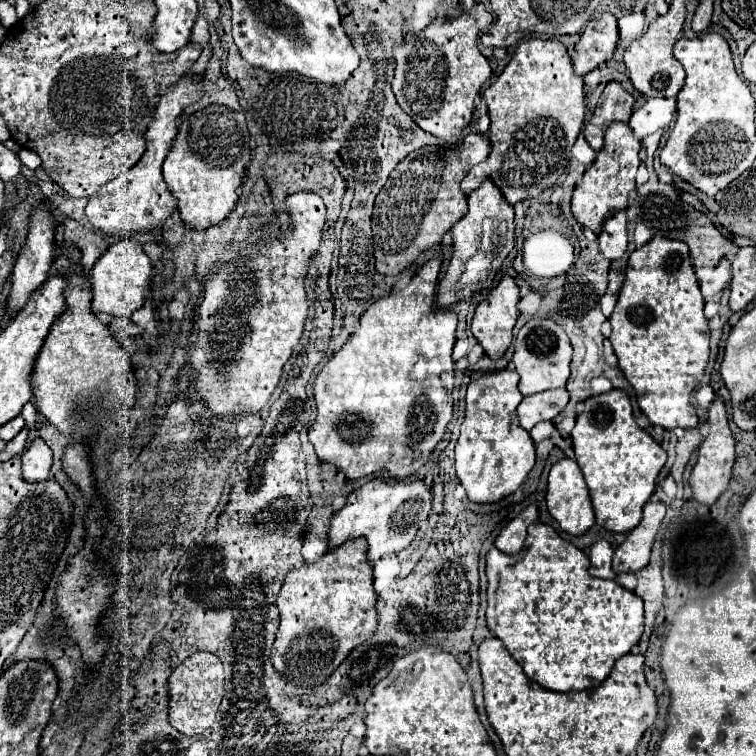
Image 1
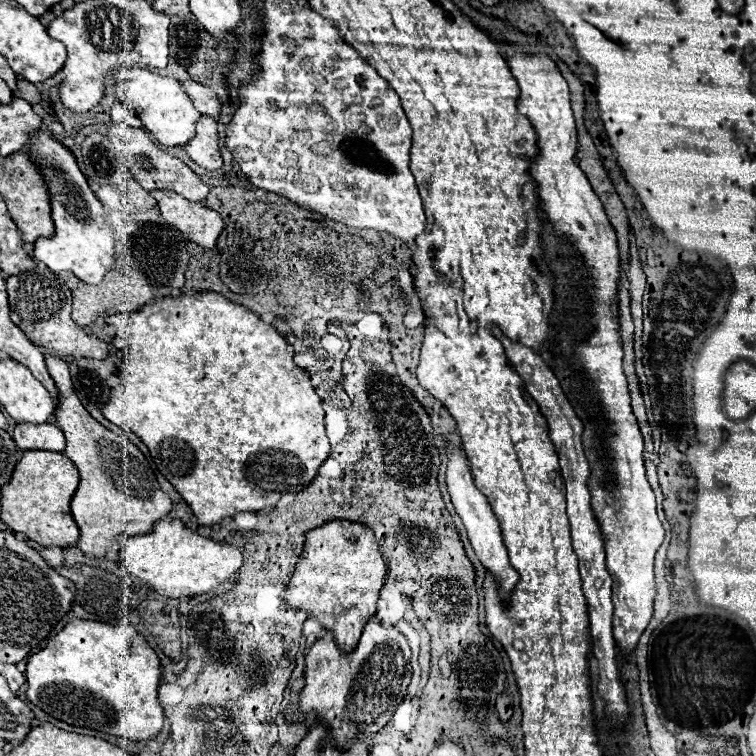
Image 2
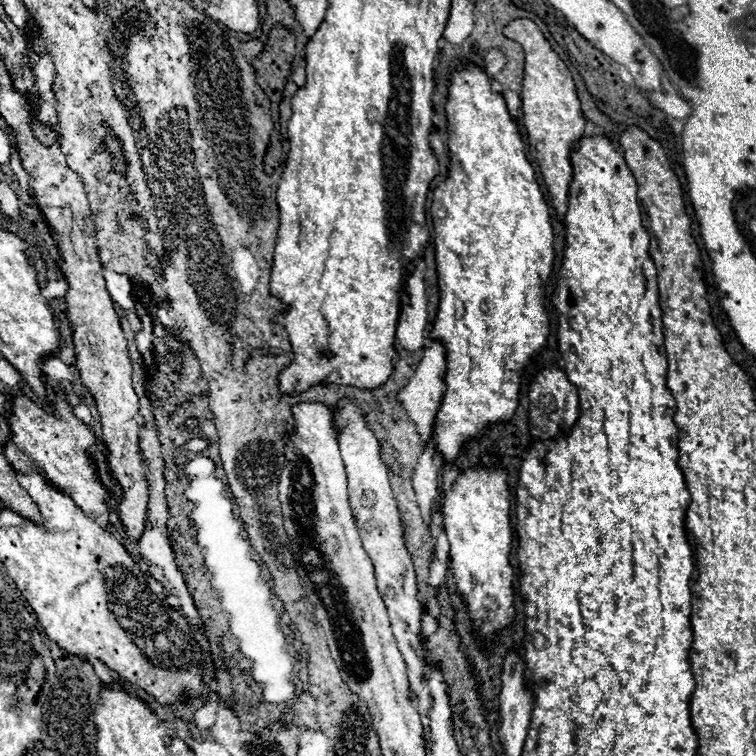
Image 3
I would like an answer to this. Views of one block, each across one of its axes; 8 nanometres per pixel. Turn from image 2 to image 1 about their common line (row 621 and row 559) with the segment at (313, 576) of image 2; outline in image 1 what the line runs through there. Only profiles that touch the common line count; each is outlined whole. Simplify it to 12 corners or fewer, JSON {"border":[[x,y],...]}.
{"border":[[366,538],[286,574],[270,660],[316,686],[378,628]]}

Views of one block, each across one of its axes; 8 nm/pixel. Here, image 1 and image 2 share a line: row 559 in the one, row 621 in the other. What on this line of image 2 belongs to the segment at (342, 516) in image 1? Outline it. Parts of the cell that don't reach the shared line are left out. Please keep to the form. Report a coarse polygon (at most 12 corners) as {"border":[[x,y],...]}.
{"border":[[370,618],[352,652],[306,654],[300,710],[334,746],[376,734],[412,678],[396,626]]}

